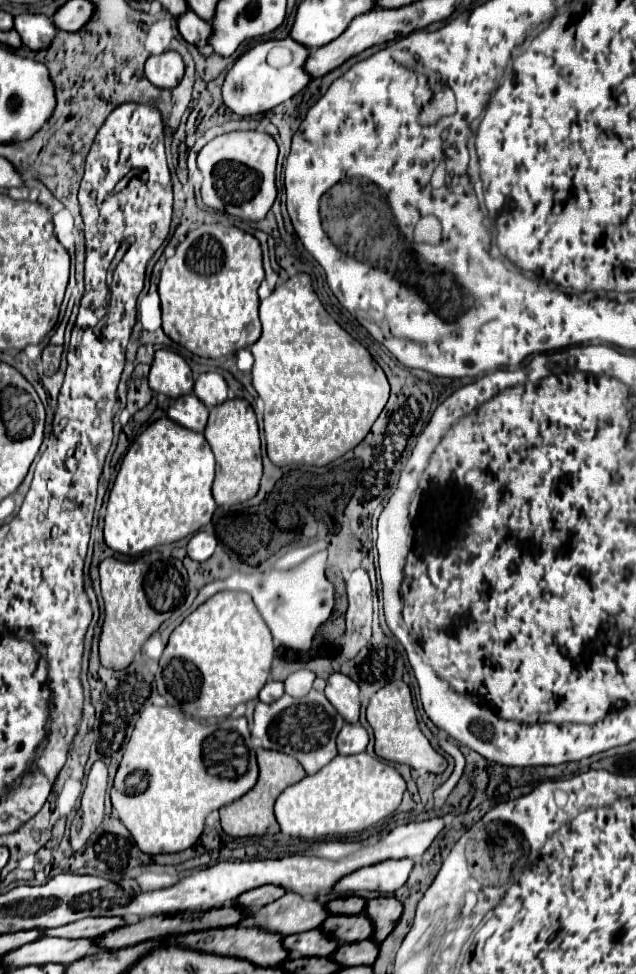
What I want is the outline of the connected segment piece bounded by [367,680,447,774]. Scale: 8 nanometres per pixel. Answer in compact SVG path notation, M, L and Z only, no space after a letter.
M395 680L395 682L383 686L371 698L371 702L367 706L367 722L375 734L375 754L379 758L389 760L389 762L397 762L397 764L407 764L415 770L423 768L433 774L441 774L447 768L447 760L439 752L433 750L429 740L419 730L411 690L403 680Z

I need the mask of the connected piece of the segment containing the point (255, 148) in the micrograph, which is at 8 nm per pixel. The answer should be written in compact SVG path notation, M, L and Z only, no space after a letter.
M235 130L213 138L197 154L197 166L203 174L201 198L205 206L243 220L263 220L277 196L275 162L277 142L265 132Z

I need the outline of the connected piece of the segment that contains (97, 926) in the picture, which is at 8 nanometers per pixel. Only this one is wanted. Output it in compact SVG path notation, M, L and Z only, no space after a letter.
M97 916L97 918L83 918L75 924L51 928L45 936L59 936L59 938L97 938L103 936L119 926L125 926L127 920L119 916Z

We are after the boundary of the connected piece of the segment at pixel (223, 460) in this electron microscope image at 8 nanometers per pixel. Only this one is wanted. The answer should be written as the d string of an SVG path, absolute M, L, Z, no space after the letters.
M229 398L223 404L209 410L209 422L205 428L205 438L215 454L217 472L213 482L213 498L219 506L239 504L253 498L259 490L261 480L261 440L255 420L255 412L247 400Z

